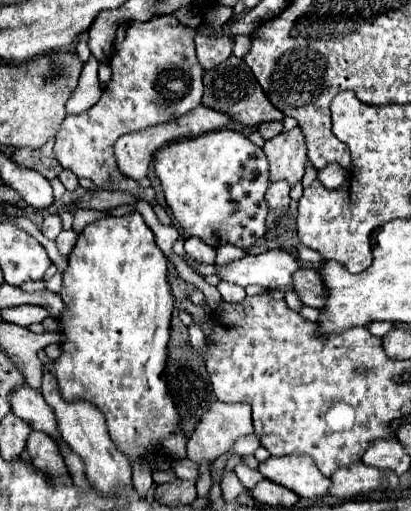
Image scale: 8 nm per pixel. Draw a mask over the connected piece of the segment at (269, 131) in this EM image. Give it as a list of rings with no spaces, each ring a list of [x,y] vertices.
[[[264,122],[258,126],[258,130],[264,140],[270,140],[282,132],[282,122]]]

